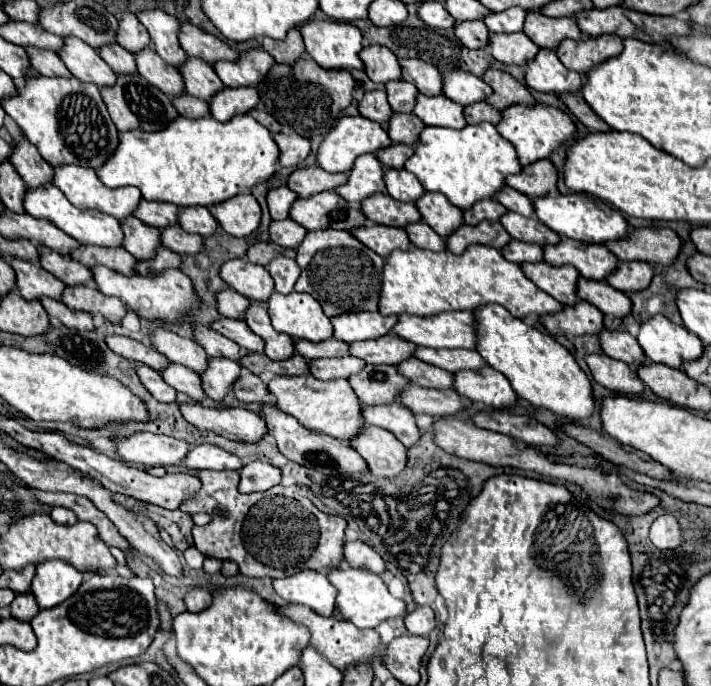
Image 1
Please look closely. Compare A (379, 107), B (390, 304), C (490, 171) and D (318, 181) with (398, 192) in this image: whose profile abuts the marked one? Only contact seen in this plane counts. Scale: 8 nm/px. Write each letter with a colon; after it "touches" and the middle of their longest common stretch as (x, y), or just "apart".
A: apart
B: apart
C: touches (415, 176)
D: apart

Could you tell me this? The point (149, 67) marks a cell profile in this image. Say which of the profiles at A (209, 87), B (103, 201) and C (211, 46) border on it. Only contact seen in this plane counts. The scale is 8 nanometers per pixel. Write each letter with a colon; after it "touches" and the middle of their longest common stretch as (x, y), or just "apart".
A: touches (182, 79)
B: apart
C: apart

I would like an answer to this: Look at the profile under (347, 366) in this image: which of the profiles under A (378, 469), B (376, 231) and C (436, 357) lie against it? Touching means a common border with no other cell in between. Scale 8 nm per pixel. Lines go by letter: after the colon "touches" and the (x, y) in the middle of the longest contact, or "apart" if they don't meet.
A: apart
B: apart
C: apart

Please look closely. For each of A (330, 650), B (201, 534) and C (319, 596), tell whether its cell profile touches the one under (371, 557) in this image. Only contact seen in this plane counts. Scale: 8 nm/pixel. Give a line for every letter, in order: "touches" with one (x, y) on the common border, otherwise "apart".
A: apart
B: touches (342, 550)
C: apart

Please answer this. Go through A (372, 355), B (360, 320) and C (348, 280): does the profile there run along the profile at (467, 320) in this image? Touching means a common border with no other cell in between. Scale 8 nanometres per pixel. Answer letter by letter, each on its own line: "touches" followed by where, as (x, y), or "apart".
A: touches (404, 339)
B: touches (394, 324)
C: apart

